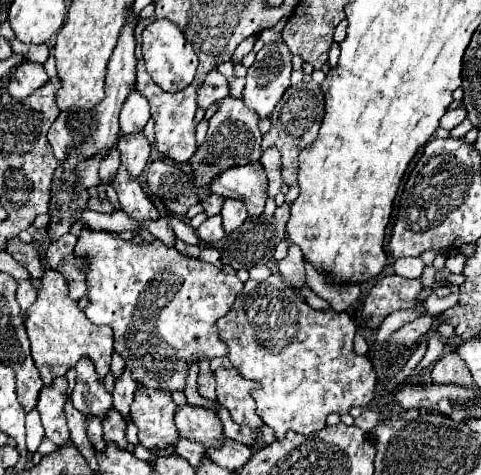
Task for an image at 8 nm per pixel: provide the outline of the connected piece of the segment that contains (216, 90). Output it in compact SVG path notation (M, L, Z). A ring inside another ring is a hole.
M213 69L210 75L206 75L204 85L198 89L198 105L202 109L208 109L215 103L229 94L229 83L217 69Z

